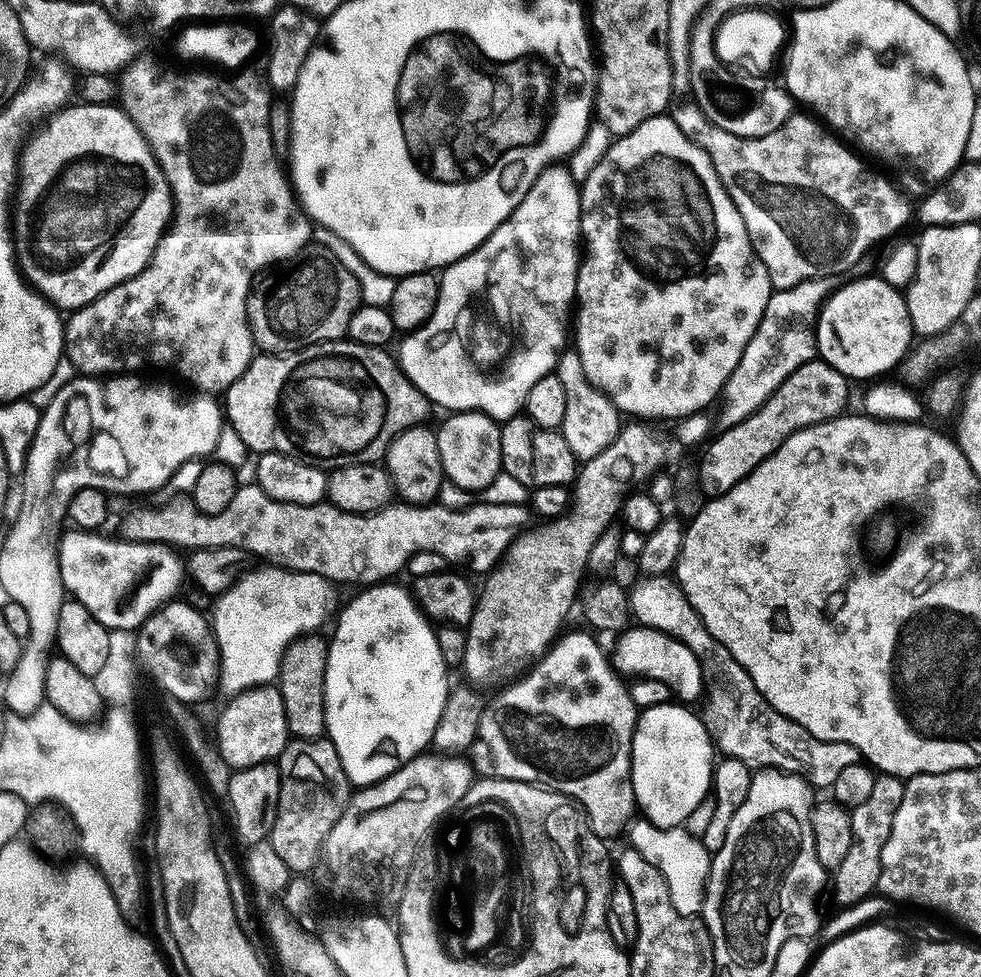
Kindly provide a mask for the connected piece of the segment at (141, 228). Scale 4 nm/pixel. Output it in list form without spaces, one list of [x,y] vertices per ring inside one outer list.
[[[77,103],[77,108],[66,106],[55,113],[47,121],[48,128],[44,129],[40,137],[23,153],[22,165],[18,170],[18,195],[14,200],[14,243],[18,266],[24,273],[25,279],[45,299],[55,304],[61,310],[75,310],[84,308],[94,298],[98,298],[106,290],[126,282],[130,277],[137,276],[145,266],[152,261],[160,240],[174,216],[172,191],[146,142],[146,138],[138,130],[138,126],[124,113],[123,107],[112,104]]]

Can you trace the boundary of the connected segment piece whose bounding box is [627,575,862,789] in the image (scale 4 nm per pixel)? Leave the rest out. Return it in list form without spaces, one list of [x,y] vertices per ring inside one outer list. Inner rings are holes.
[[[667,575],[644,576],[633,586],[632,592],[630,588],[627,598],[631,615],[635,619],[637,616],[640,619],[637,621],[643,627],[653,628],[668,636],[673,636],[675,640],[682,642],[698,658],[700,668],[704,672],[706,696],[709,696],[711,700],[708,716],[706,715],[706,723],[713,741],[718,745],[719,751],[720,748],[724,751],[721,753],[725,757],[741,760],[742,763],[753,770],[783,766],[787,771],[803,776],[809,785],[815,786],[817,789],[819,789],[818,787],[827,789],[832,785],[834,778],[838,778],[838,773],[845,766],[861,763],[860,752],[854,750],[854,746],[850,746],[846,742],[826,742],[814,738],[814,734],[810,734],[802,726],[798,726],[798,722],[778,714],[778,710],[774,710],[774,706],[770,706],[770,702],[766,702],[766,698],[762,698],[762,694],[754,686],[750,674],[737,662],[734,654],[730,654],[730,650],[726,650],[726,646],[722,646],[722,642],[718,642],[718,638],[714,638],[714,634],[710,634],[710,630],[706,630],[702,618],[698,618],[698,614],[690,606],[686,594],[681,590],[675,579],[669,578]]]

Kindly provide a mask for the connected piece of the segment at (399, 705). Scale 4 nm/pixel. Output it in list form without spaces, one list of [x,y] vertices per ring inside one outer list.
[[[381,582],[365,587],[344,609],[339,609],[338,615],[335,617],[336,629],[330,635],[330,643],[328,645],[328,661],[326,662],[326,686],[324,693],[326,694],[326,729],[327,739],[331,740],[334,750],[338,754],[338,758],[342,762],[342,770],[348,776],[349,785],[355,786],[357,789],[368,787],[369,784],[376,784],[379,780],[384,780],[392,772],[408,763],[418,755],[421,755],[431,745],[432,735],[438,726],[438,722],[442,718],[442,710],[448,705],[448,697],[450,695],[450,687],[448,688],[448,672],[449,665],[444,663],[442,658],[442,650],[438,650],[438,642],[436,641],[436,628],[430,623],[429,617],[425,616],[420,610],[420,605],[416,603],[413,593],[408,592],[398,585],[392,584],[396,582]]]

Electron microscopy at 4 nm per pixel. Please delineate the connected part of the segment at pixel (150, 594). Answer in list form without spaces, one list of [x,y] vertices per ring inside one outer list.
[[[68,530],[59,537],[60,580],[67,595],[82,602],[102,626],[110,630],[139,629],[153,612],[175,597],[176,562],[161,544],[137,544],[100,535],[104,534]]]

